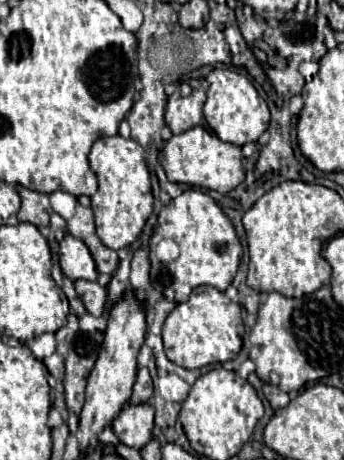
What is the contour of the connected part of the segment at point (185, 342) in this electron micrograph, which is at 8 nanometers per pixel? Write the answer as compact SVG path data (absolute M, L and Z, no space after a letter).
M210 285L196 287L186 303L178 303L166 317L162 329L166 357L186 369L198 369L210 363L224 363L234 359L242 347L242 335L242 307Z

